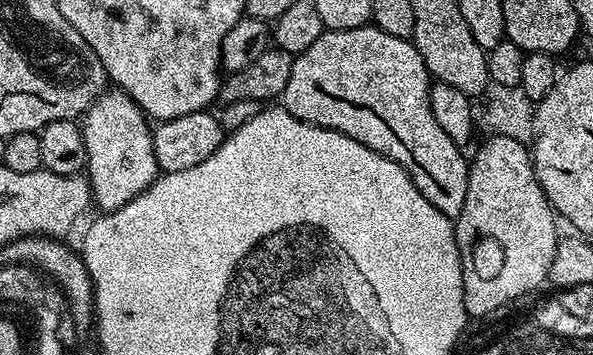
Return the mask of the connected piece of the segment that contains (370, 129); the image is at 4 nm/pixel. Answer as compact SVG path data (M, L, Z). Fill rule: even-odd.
M376 26L326 30L322 36L315 38L315 42L311 42L311 46L307 46L307 50L294 55L283 106L303 122L347 134L347 138L355 138L355 142L363 142L371 150L391 158L409 175L411 182L415 182L419 194L423 194L435 210L456 218L467 198L469 160L461 153L464 151L458 144L447 138L439 122L435 122L429 101L430 83L427 66L412 39L395 38L395 34L387 34Z

